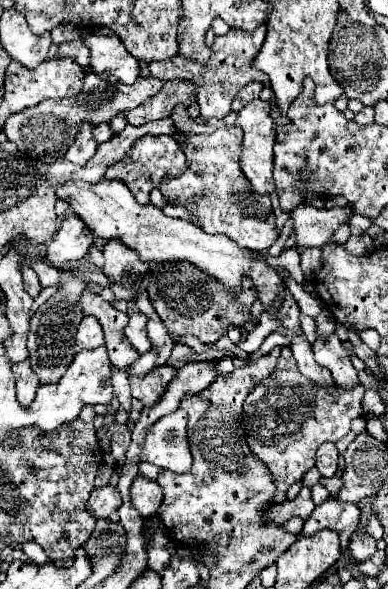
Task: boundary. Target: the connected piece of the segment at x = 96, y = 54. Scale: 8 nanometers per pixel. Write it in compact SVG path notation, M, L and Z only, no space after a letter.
M84 37L84 45L90 49L90 65L94 73L104 77L116 77L120 83L132 83L140 75L138 61L126 51L118 37Z

